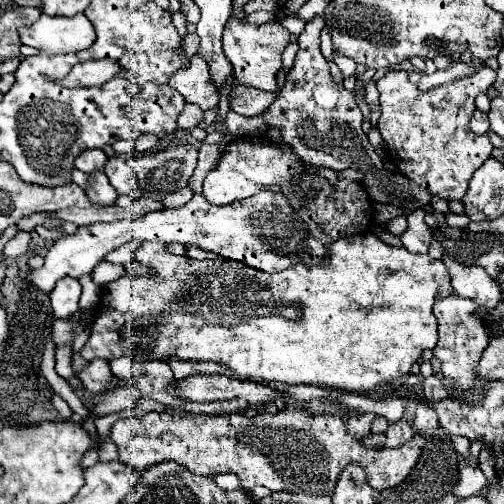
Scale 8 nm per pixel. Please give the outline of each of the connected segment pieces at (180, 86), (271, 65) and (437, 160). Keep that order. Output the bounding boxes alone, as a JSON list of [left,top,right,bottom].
[[170,55,218,111],[224,17,292,91],[376,65,496,201]]

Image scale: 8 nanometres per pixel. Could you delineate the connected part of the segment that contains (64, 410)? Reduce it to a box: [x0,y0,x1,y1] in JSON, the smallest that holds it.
[50,393,72,419]

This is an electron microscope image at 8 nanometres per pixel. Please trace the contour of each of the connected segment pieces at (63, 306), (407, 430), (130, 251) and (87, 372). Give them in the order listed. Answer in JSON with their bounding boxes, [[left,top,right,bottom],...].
[[50,277,82,319],[384,421,414,447],[106,241,141,264],[80,359,118,395]]

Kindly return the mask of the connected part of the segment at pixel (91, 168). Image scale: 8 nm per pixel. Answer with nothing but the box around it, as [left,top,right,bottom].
[74,149,108,173]

